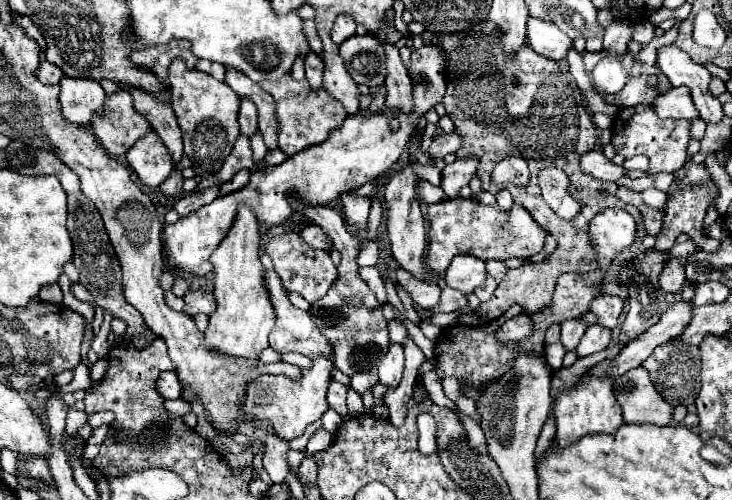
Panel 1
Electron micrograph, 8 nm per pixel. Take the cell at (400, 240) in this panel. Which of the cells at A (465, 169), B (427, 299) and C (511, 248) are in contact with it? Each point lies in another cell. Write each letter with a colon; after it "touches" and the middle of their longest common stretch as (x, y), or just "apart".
A: touches (441, 178)
B: touches (410, 273)
C: touches (426, 249)

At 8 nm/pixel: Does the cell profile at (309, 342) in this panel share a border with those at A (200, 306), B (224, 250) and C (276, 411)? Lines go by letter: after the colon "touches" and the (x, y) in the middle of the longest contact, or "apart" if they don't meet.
A: apart
B: touches (271, 306)
C: touches (322, 355)

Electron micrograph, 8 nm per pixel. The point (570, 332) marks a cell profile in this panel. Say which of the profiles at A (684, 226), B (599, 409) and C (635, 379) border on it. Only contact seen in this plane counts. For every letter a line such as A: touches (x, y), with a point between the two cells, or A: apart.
A: apart
B: apart
C: apart

